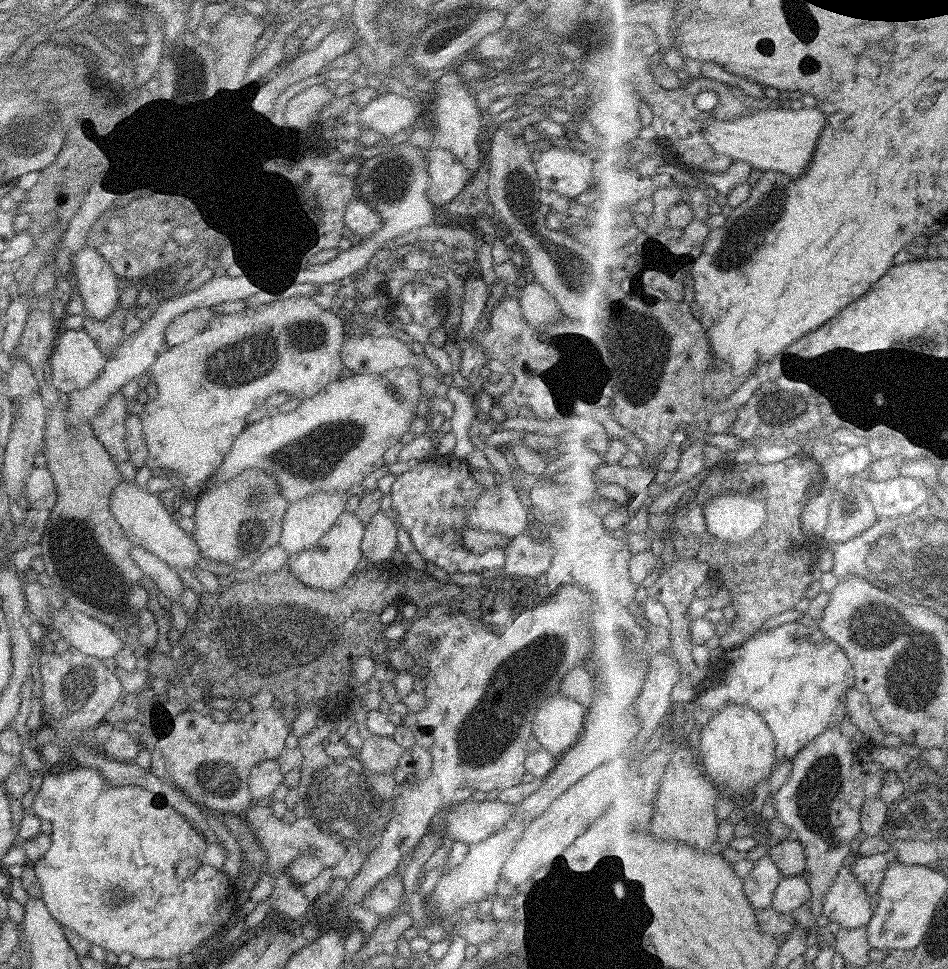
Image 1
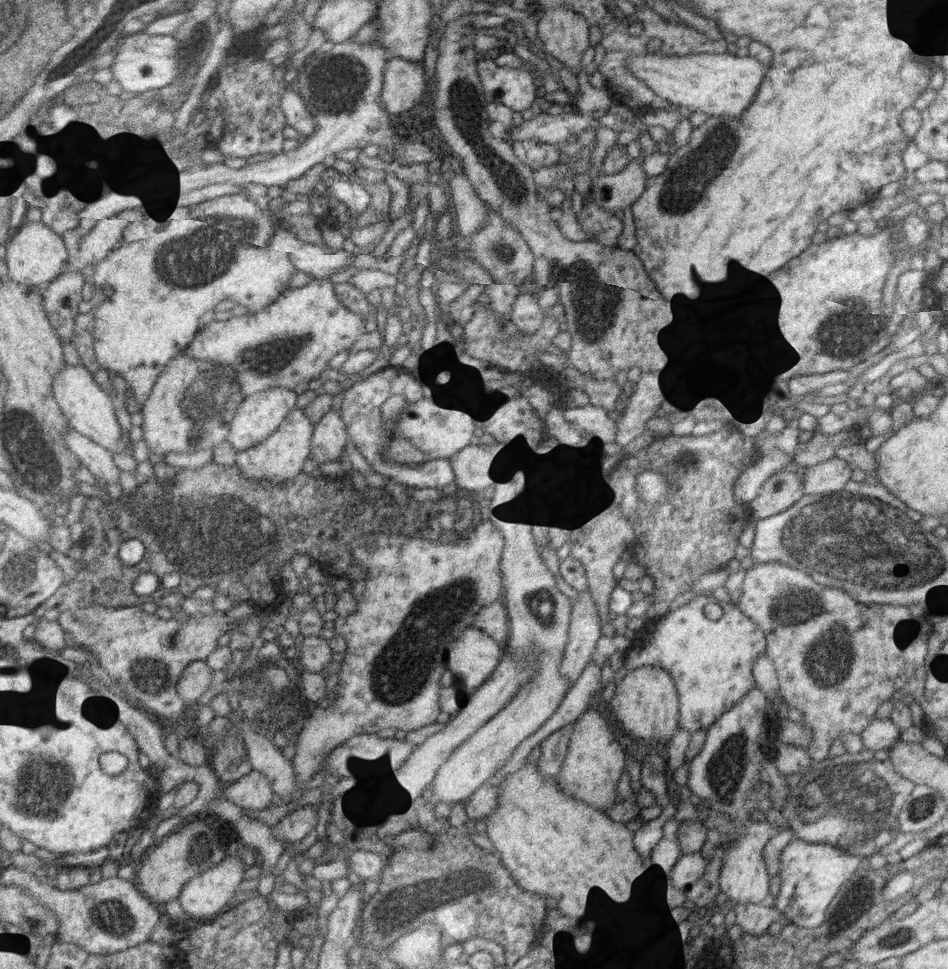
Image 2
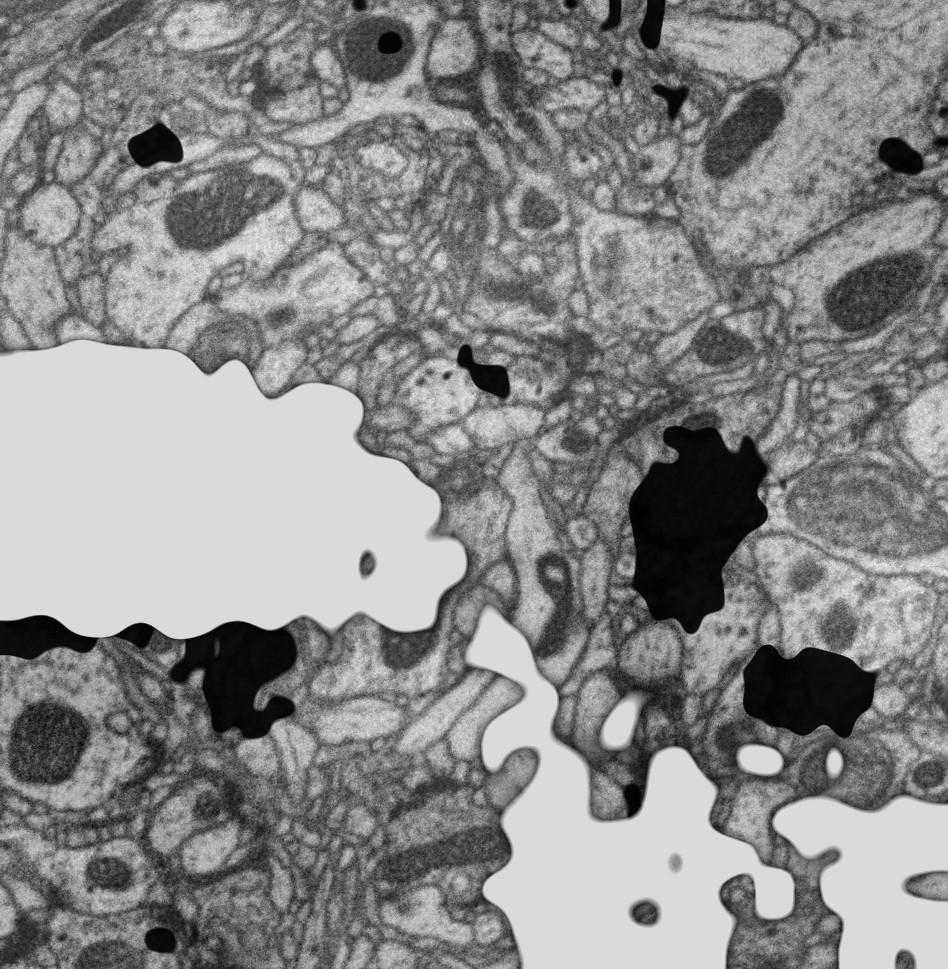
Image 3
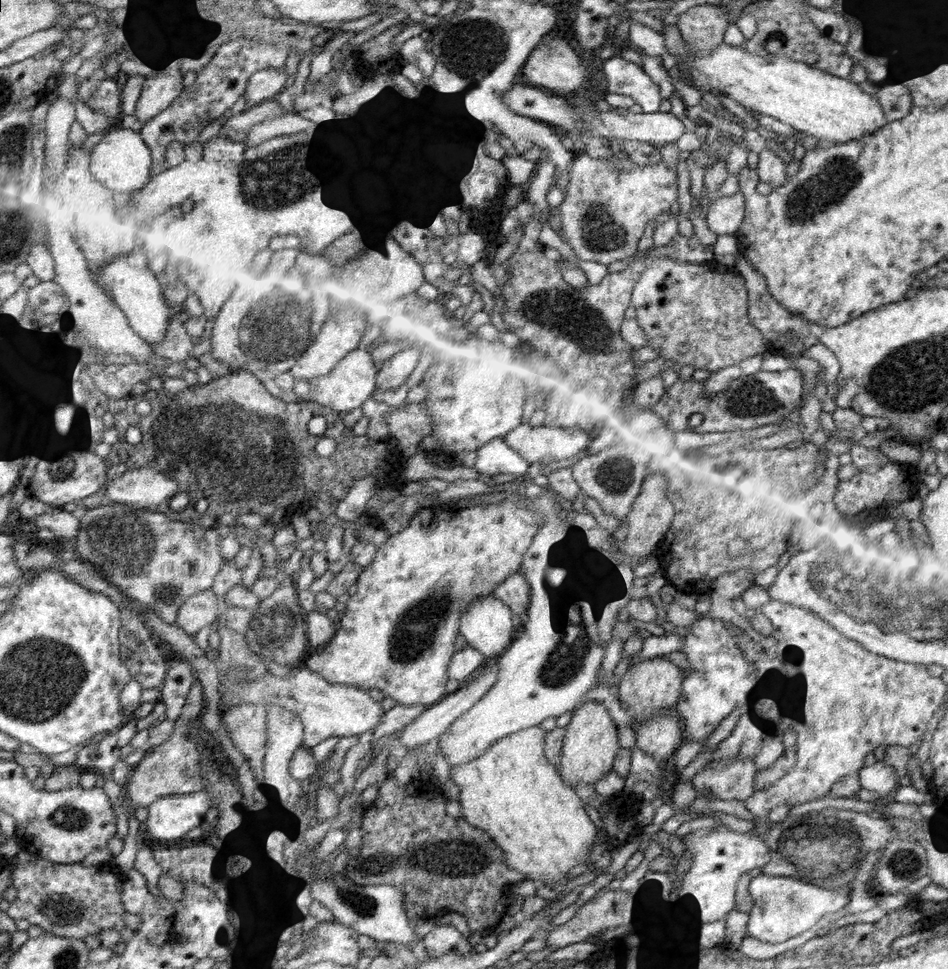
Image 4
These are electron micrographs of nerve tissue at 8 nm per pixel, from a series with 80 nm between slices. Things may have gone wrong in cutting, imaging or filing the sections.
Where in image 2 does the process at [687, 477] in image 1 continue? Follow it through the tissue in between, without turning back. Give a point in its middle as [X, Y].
[652, 388]

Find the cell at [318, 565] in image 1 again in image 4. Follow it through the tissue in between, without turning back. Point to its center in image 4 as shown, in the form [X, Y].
[352, 384]

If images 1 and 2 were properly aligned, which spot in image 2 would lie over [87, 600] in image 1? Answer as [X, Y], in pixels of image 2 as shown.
[30, 491]

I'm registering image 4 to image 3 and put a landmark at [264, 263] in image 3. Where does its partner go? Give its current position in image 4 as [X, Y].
[320, 241]

